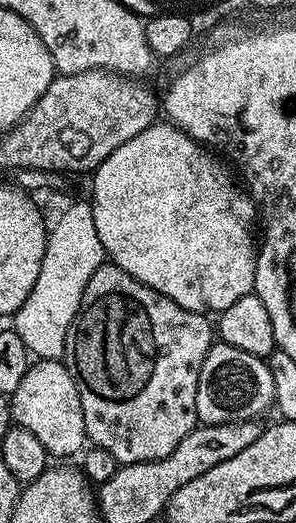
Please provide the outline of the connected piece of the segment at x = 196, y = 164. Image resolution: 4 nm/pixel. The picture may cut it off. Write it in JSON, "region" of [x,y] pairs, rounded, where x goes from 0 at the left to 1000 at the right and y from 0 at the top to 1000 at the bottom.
{"region":[[[517,237],[490,250],[476,250],[476,258],[449,258],[449,266],[436,266],[436,273],[409,273],[409,281],[395,281],[395,289],[382,289],[382,296],[368,296],[368,304],[355,304],[318,323],[314,337],[304,340],[311,346],[301,382],[314,403],[314,426],[328,426],[328,457],[341,457],[351,486],[372,493],[382,505],[409,511],[436,526],[449,526],[449,533],[463,533],[483,545],[500,545],[507,553],[527,553],[534,560],[584,572],[584,579],[598,579],[639,595],[736,602],[861,551],[868,409],[848,371],[828,365],[824,356],[804,344],[794,348],[780,340],[784,325],[777,321],[767,325],[723,296],[730,298],[709,283],[655,270],[635,254],[615,254],[595,239]]]}

